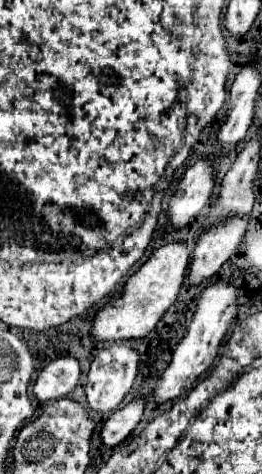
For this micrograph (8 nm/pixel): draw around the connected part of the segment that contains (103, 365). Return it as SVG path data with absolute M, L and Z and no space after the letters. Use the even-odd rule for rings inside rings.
M111 343L109 347L101 349L89 369L89 383L85 385L85 395L87 395L87 403L89 409L95 413L111 413L119 407L119 403L123 401L123 397L131 391L131 385L135 381L137 375L137 367L139 367L139 353L123 343Z

